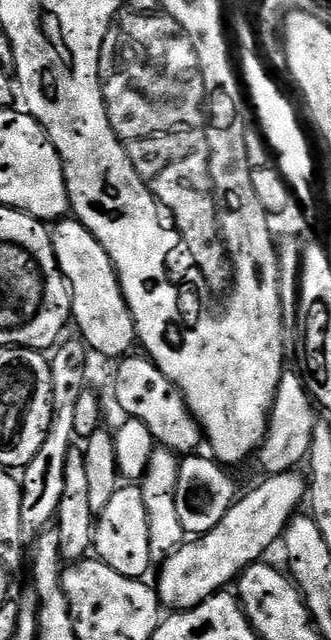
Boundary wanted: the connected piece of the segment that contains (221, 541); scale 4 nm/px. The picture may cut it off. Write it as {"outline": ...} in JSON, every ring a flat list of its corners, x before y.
{"outline":[[292,470,285,473,277,473,268,475,263,481,256,486,252,492,247,492,238,497,231,509,213,527,208,533,202,536,196,536,188,539,176,552,169,554,167,559,158,565,159,568,159,584,157,583,157,591,160,601,164,605,168,604,168,609,182,610,184,608,192,608,201,602,205,602,205,598,209,598,215,592,224,591,230,582,238,581,243,571,251,564,262,561,263,556,270,550,274,544,280,543,281,537,287,531,287,525,290,524,292,516,300,511,299,503,304,503,305,497,309,492,309,480,306,475,303,476,299,470]]}

